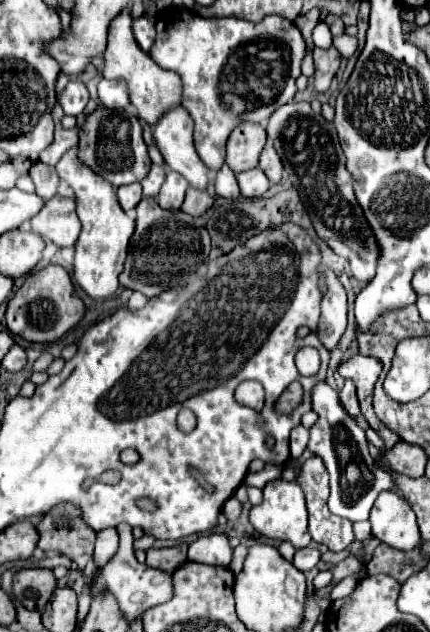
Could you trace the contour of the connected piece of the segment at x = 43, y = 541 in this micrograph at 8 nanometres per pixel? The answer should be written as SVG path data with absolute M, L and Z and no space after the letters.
M64 503L44 513L42 521L38 523L38 531L38 547L42 551L60 551L68 555L80 569L86 569L94 553L96 531L82 521L76 505Z

